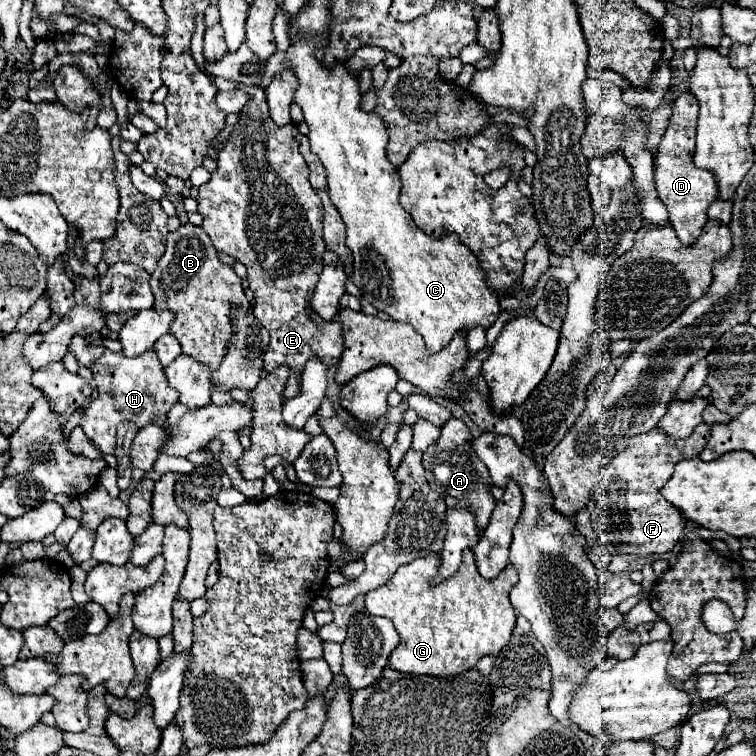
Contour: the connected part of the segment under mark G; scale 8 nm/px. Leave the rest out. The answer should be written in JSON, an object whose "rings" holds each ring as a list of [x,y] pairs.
{"rings":[[[464,551],[462,569],[440,585],[430,585],[440,565],[440,555],[416,559],[396,571],[388,585],[366,593],[366,613],[386,617],[400,633],[400,645],[388,657],[390,669],[410,675],[454,677],[472,669],[484,655],[496,655],[510,641],[516,625],[514,607],[508,601],[510,589],[518,583],[516,571],[508,565],[496,579],[478,575],[474,553]]]}

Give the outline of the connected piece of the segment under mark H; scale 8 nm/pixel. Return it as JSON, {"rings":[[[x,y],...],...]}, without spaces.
{"rings":[[[150,349],[142,355],[132,359],[124,357],[122,351],[104,351],[100,359],[90,367],[94,373],[98,399],[84,409],[80,427],[84,429],[86,437],[96,443],[96,447],[104,453],[114,453],[116,447],[116,427],[122,421],[132,421],[136,427],[144,425],[158,425],[164,427],[164,417],[168,409],[176,403],[174,389],[168,389],[168,381],[164,381],[164,369],[156,361],[156,353]]]}

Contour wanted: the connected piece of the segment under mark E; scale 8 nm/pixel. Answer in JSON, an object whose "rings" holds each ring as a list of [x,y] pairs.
{"rings":[[[236,85],[250,93],[248,105],[240,111],[240,119],[234,125],[228,143],[218,153],[218,169],[212,173],[212,179],[198,187],[198,213],[204,223],[202,229],[208,233],[212,245],[218,251],[232,255],[236,261],[246,265],[246,277],[250,289],[254,291],[254,315],[270,331],[270,347],[264,355],[264,369],[272,373],[276,367],[290,367],[290,377],[286,381],[284,399],[292,399],[300,393],[300,377],[308,359],[316,357],[326,367],[340,361],[344,339],[340,337],[340,325],[336,321],[324,321],[308,309],[308,297],[316,287],[316,277],[320,275],[322,255],[326,251],[322,239],[322,209],[320,197],[308,181],[308,165],[298,151],[298,129],[294,123],[276,127],[266,103],[266,93],[254,85]]]}

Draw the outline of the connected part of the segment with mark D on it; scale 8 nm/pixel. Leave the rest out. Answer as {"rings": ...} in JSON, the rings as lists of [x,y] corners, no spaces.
{"rings":[[[684,91],[676,97],[672,105],[672,119],[662,137],[662,143],[656,149],[654,157],[654,175],[656,175],[656,189],[660,193],[660,201],[668,207],[670,225],[674,227],[678,239],[684,245],[692,245],[698,235],[702,233],[704,223],[708,221],[706,209],[712,201],[716,201],[716,179],[712,173],[696,169],[692,163],[694,155],[694,119],[698,117],[698,101],[692,93]]]}

